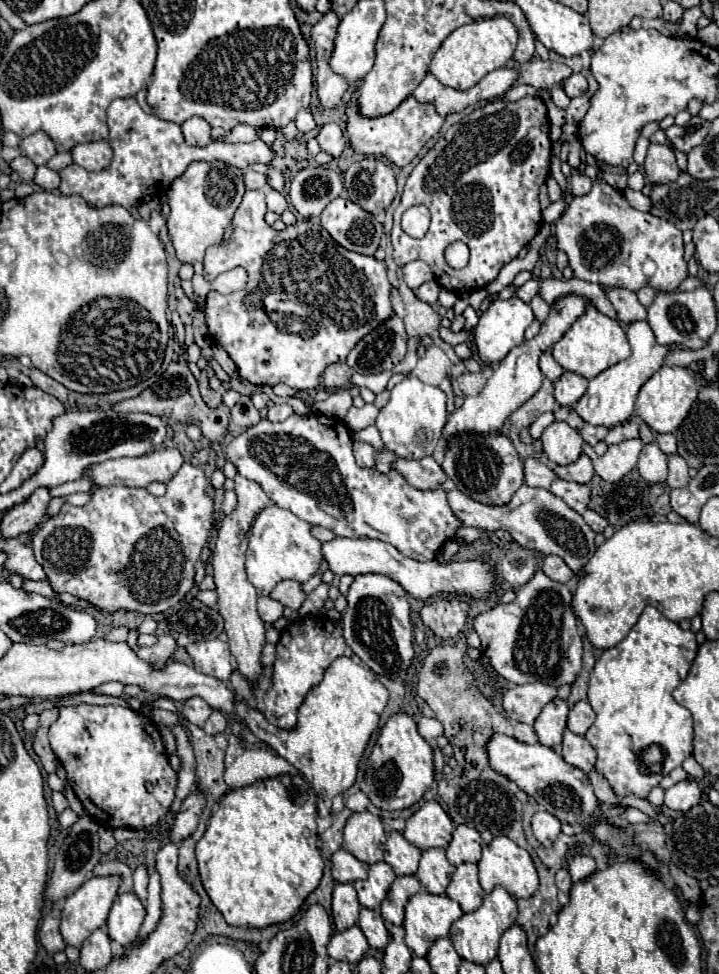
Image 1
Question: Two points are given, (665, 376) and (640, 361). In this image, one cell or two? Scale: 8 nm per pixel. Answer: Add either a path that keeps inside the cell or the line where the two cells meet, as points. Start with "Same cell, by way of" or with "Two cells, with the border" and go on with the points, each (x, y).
Two cells, with the border (634, 417), (635, 404), (640, 389), (663, 365)

